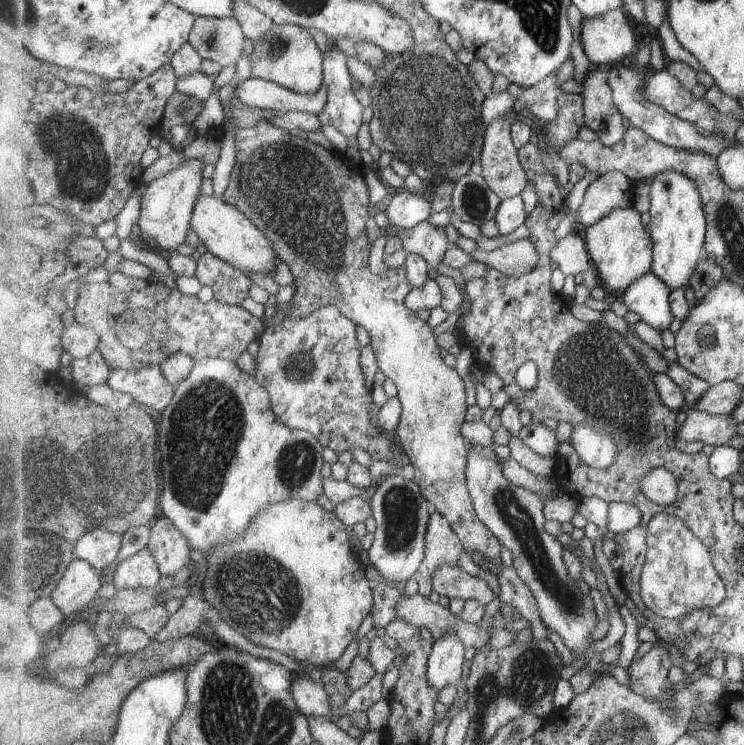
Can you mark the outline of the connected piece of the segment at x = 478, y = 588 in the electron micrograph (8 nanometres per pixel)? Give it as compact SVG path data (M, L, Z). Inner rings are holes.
M444 564L435 573L432 582L434 591L449 599L478 600L481 604L489 604L499 595L491 590L491 586L479 577L473 577L461 570Z

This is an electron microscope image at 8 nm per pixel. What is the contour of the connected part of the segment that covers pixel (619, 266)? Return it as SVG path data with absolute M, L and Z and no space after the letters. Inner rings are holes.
M635 206L612 210L597 224L586 229L586 243L598 282L611 290L626 290L632 282L652 270L652 235L649 228L643 226L641 213Z

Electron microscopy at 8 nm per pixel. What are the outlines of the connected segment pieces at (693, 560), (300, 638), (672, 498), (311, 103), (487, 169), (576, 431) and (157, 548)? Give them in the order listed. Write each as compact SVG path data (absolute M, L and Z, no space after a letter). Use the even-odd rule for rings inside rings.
M659 513L648 524L646 563L641 594L646 605L666 619L681 619L697 609L710 610L727 596L725 581L712 561L709 547L679 517Z
M289 499L270 504L257 518L253 518L246 532L247 534L244 534L241 538L233 542L229 541L229 544L220 544L210 550L208 557L205 558L205 570L202 573L202 580L205 580L205 588L202 588L201 592L203 598L210 602L233 628L236 628L256 645L265 646L274 651L281 651L285 657L294 658L299 662L311 663L320 669L337 662L343 656L343 652L347 650L347 646L353 642L353 638L357 636L357 630L363 624L363 620L374 609L373 584L365 576L366 566L359 562L355 552L351 550L351 544L349 544L349 538L347 538L349 536L347 525L334 511L327 511L325 508L321 508L315 501Z
M659 467L642 479L642 490L658 505L673 505L677 500L679 487L675 475Z
M241 79L236 94L243 104L263 110L271 108L281 113L299 111L314 115L325 112L328 105L328 86L323 85L316 93L300 93L265 79Z
M506 116L494 120L486 130L480 158L481 175L488 182L488 185L492 187L493 192L500 195L503 201L521 194L525 190L525 186L529 184L528 171L521 164L519 153L520 151L512 137L512 124L507 120Z
M589 425L573 427L568 442L575 446L581 461L592 468L604 469L617 460L616 440L609 433L598 431L595 427Z
M165 516L153 523L151 530L147 548L156 555L162 574L173 576L181 568L187 567L191 558L191 546L185 533Z

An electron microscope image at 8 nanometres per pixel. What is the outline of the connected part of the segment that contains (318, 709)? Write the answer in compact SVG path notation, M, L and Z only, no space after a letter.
M295 675L292 686L292 697L305 716L330 716L330 696L322 682L314 682L305 675Z

